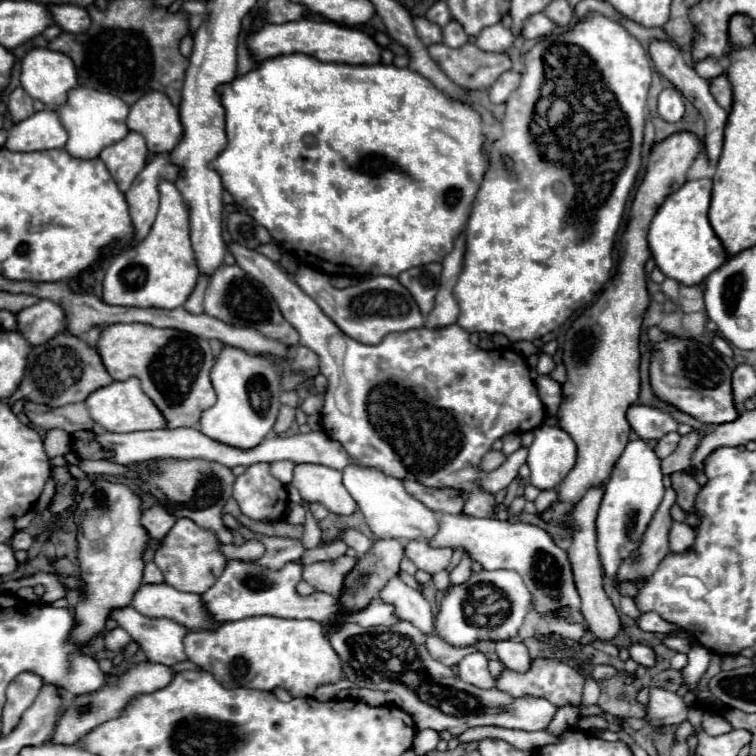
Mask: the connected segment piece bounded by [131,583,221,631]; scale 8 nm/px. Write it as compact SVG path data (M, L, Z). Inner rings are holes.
M167 583L141 585L133 597L131 607L135 607L145 617L171 619L175 623L181 623L187 629L213 631L221 625L211 617L201 595L177 591Z

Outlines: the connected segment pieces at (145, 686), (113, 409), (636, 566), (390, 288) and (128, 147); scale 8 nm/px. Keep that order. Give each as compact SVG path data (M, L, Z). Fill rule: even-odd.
M139 663L137 667L133 667L131 671L127 671L121 677L109 677L107 687L103 687L101 691L95 693L87 693L87 695L79 695L75 697L61 713L59 721L57 721L57 729L53 735L53 743L65 743L71 745L75 741L79 741L83 735L87 735L91 729L95 729L97 725L101 725L103 721L109 721L111 717L119 717L119 713L125 709L125 705L139 693L151 693L155 689L161 689L163 685L167 685L173 677L173 671L165 665L155 665L155 663Z
M127 379L123 383L115 381L107 387L101 387L95 393L91 393L91 397L87 397L85 405L87 405L89 415L93 417L93 421L99 423L103 429L113 431L113 433L155 431L155 429L165 429L167 427L167 419L157 409L157 405L143 393L137 379Z
M673 487L665 491L665 497L643 537L643 545L639 547L639 553L631 561L625 561L619 569L619 579L641 579L641 577L651 577L661 559L671 553L669 549L669 529L673 525L671 517L671 507L677 503L677 493Z
M301 265L295 273L295 281L323 309L323 313L355 341L377 345L389 333L403 333L411 329L421 329L425 325L415 299L395 277L371 277L347 289L335 289L325 273Z
M129 133L125 139L105 147L99 159L107 165L111 177L125 193L147 161L147 147L139 133Z

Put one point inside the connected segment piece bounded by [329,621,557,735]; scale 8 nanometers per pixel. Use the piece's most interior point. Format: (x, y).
(395, 659)

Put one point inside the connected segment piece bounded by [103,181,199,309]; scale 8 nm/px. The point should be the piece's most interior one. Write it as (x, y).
(161, 271)

